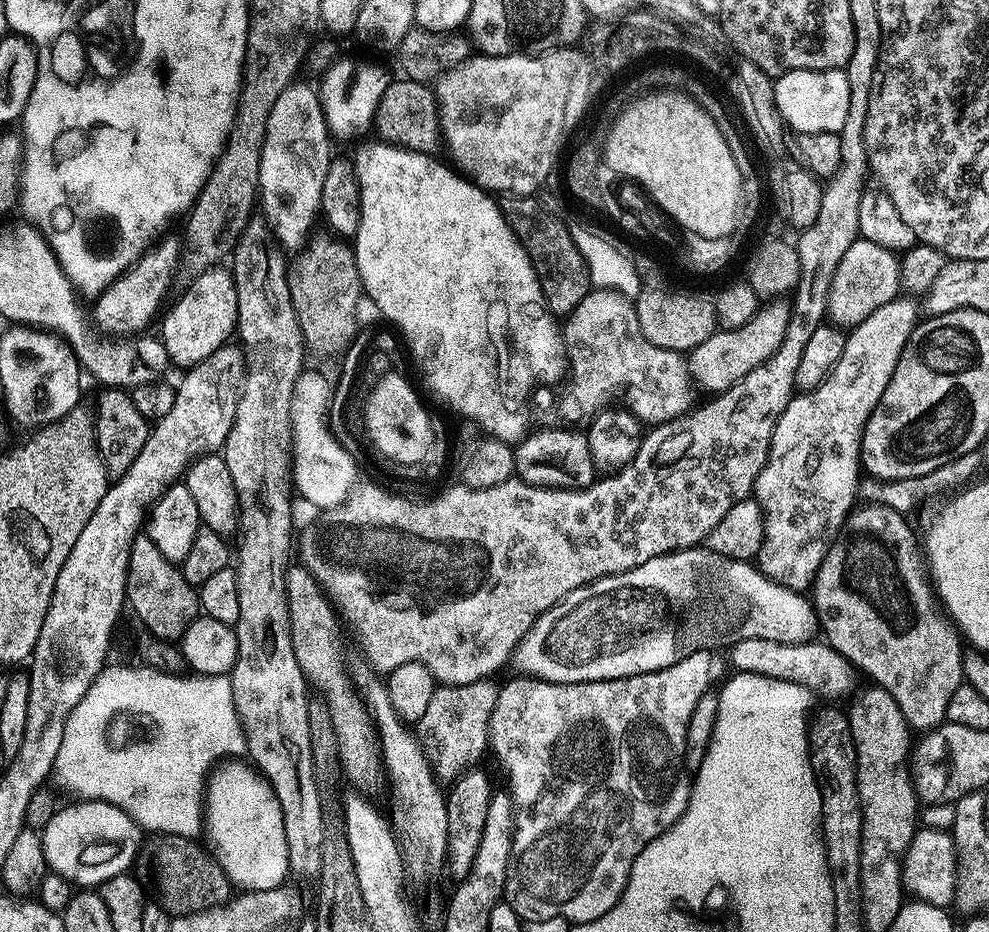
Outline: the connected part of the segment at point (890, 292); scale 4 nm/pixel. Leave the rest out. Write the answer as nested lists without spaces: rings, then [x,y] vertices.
[[[858,238],[842,254],[842,262],[838,262],[838,270],[834,270],[834,282],[830,282],[828,295],[827,319],[837,328],[851,330],[857,328],[878,306],[886,306],[886,302],[901,295],[900,256],[891,252],[886,246],[878,246],[878,242],[870,242]]]

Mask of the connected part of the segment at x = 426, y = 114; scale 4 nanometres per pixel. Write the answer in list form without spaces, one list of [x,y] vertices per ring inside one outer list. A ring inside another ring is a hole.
[[[407,78],[393,79],[378,102],[374,132],[379,139],[408,148],[411,152],[439,153],[442,148],[440,106],[435,91],[427,83]]]

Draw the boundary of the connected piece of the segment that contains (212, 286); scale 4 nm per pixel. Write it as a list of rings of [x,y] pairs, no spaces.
[[[217,266],[206,270],[187,286],[189,288],[177,298],[176,305],[163,313],[164,325],[158,331],[169,361],[173,365],[176,363],[180,370],[194,367],[198,362],[210,358],[210,354],[225,347],[231,341],[228,340],[231,336],[233,339],[238,318],[236,284],[227,267]]]

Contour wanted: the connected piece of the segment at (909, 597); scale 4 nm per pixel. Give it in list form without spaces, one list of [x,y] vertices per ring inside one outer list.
[[[878,504],[870,508],[859,508],[857,507],[849,515],[842,535],[833,544],[828,545],[828,553],[816,575],[814,581],[814,593],[816,592],[816,596],[814,595],[814,607],[818,628],[822,636],[824,632],[823,639],[826,643],[838,654],[842,654],[848,660],[849,664],[852,665],[853,669],[860,671],[861,668],[872,679],[869,681],[873,685],[884,688],[892,695],[894,702],[898,702],[898,706],[902,710],[902,718],[906,718],[908,727],[917,733],[924,734],[929,730],[939,728],[948,719],[946,706],[950,706],[950,698],[954,695],[954,690],[958,690],[958,686],[964,683],[962,658],[964,657],[965,649],[963,647],[960,648],[960,643],[962,644],[961,637],[938,607],[938,600],[934,595],[934,588],[930,583],[925,561],[922,559],[922,548],[918,543],[917,533],[916,536],[912,533],[911,526],[906,522],[908,521],[906,516],[894,511],[889,506],[883,506],[882,508]]]

